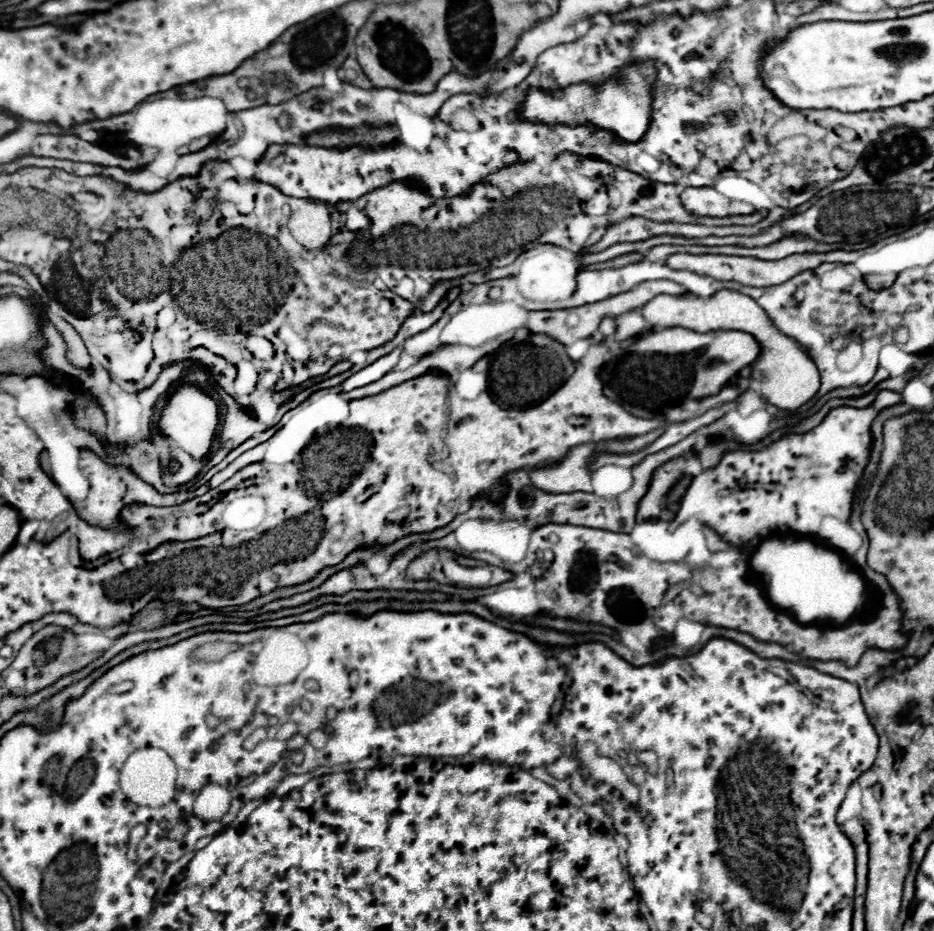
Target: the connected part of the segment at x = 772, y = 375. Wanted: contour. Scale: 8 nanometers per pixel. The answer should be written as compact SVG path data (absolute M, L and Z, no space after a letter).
M722 289L706 299L696 295L656 295L638 311L650 325L658 327L684 327L700 333L738 327L740 331L748 331L760 347L764 347L764 351L760 351L760 359L752 363L752 385L760 389L760 395L778 409L796 411L802 403L812 399L820 387L818 369L808 353L794 339L788 339L788 335L784 335L778 327L772 327L772 319L768 319L764 309L748 295L730 289Z

